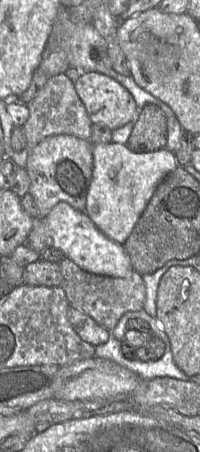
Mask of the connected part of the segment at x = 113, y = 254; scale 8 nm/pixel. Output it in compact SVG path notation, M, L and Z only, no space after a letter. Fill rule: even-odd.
M66 202L57 203L43 218L47 246L63 252L64 256L81 269L96 275L126 278L134 271L124 246L99 231L85 212L74 209Z

